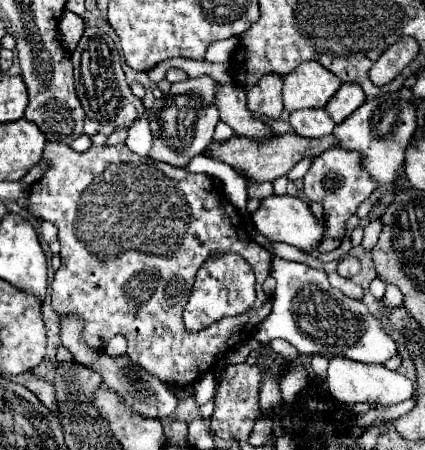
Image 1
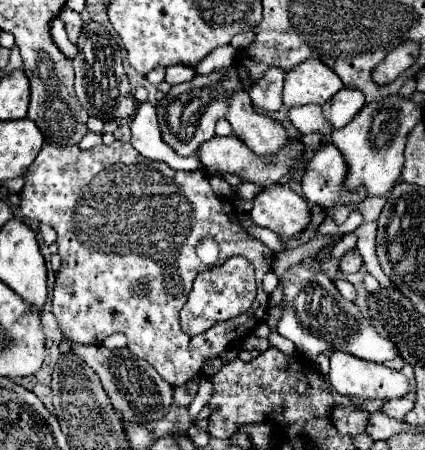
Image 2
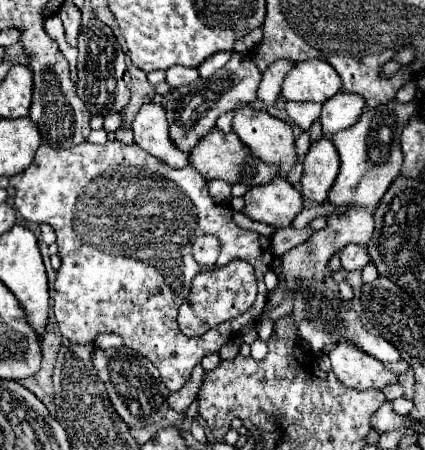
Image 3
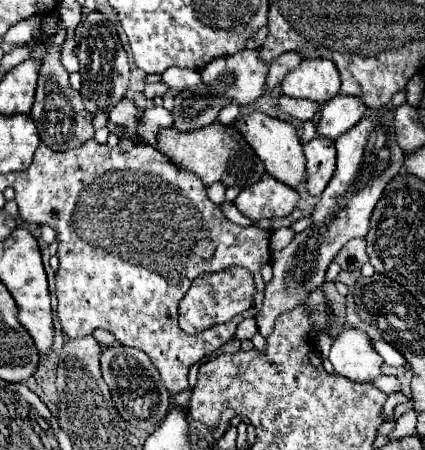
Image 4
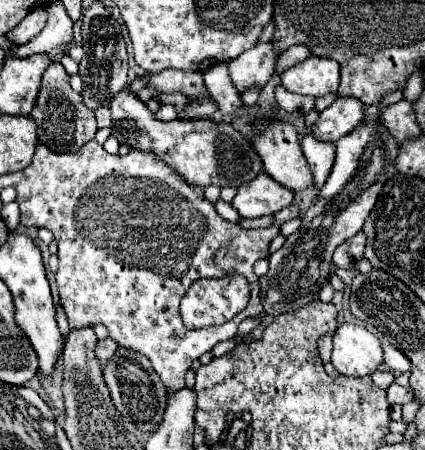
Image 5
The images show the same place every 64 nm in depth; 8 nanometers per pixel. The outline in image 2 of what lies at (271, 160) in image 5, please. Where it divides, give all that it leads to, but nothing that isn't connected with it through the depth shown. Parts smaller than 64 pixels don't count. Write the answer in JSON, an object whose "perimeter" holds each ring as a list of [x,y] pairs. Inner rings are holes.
{"perimeter":[[[242,90],[228,94],[224,118],[234,128],[234,134],[260,156],[270,156],[284,146],[284,140],[288,140],[286,130],[276,120],[256,112],[250,104],[250,96]]]}

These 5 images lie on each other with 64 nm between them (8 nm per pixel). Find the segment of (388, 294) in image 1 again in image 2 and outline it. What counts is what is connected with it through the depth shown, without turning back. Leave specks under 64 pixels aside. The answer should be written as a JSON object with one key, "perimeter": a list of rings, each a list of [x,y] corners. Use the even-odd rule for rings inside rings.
{"perimeter":[[[364,222],[360,228],[354,230],[354,234],[358,236],[358,252],[364,256],[368,272],[372,272],[383,287],[391,289],[395,286],[389,278],[386,278],[382,268],[378,266],[378,260],[374,254],[376,252],[376,228],[378,228],[376,222]]]}

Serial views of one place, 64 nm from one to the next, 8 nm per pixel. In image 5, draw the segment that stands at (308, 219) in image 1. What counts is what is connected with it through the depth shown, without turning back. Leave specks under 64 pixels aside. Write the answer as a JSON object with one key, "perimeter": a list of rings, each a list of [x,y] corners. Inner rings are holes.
{"perimeter":[[[262,172],[250,184],[238,188],[232,206],[242,218],[260,218],[266,214],[276,214],[294,202],[294,192],[278,184],[272,176]]]}

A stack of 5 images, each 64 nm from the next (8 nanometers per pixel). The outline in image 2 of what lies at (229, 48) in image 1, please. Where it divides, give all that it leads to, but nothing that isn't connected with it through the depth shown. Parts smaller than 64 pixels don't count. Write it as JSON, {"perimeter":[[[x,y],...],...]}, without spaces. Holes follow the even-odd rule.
{"perimeter":[[[230,44],[218,46],[196,66],[196,70],[198,70],[198,74],[210,74],[216,68],[228,68],[228,66],[232,66],[234,56],[236,56],[236,48],[234,46],[230,46]]]}

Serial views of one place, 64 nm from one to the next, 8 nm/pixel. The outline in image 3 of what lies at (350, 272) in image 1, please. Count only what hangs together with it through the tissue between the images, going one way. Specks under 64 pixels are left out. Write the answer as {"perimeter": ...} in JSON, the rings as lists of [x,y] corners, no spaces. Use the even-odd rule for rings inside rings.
{"perimeter":[[[348,244],[342,252],[340,252],[340,260],[342,260],[342,270],[352,272],[352,270],[360,270],[368,264],[368,254],[362,246],[358,244]]]}

